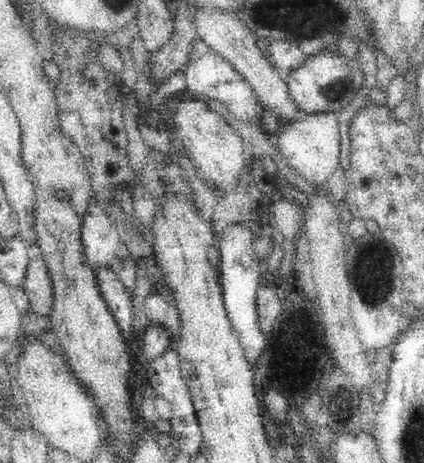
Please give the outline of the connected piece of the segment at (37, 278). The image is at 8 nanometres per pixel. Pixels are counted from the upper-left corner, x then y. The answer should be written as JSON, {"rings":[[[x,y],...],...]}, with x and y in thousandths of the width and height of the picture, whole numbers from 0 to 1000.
{"rings":[[[92,531],[75,538],[68,553],[57,618],[59,635],[73,657],[68,672],[99,683],[118,683],[130,659],[130,622],[118,581]]]}

